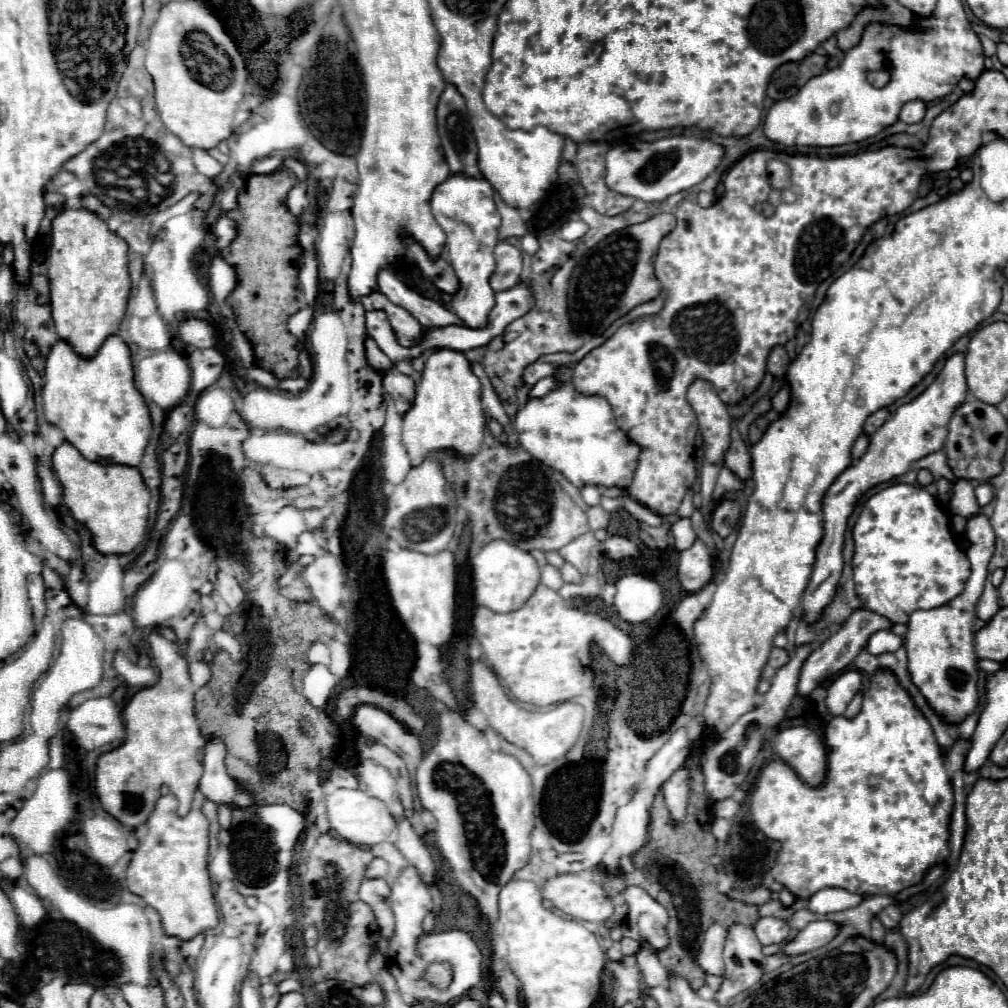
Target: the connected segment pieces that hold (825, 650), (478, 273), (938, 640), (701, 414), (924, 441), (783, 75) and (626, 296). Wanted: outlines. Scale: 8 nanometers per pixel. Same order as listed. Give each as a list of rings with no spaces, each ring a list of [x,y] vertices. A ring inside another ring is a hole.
[[[856,609],[848,621],[844,621],[844,625],[838,627],[838,631],[834,631],[818,649],[814,649],[810,653],[810,657],[806,659],[802,673],[800,673],[800,683],[798,683],[798,693],[800,695],[810,695],[820,683],[830,683],[840,671],[844,671],[846,667],[852,665],[854,657],[866,647],[870,635],[874,635],[880,629],[890,629],[894,623],[870,609]]]
[[[448,177],[434,189],[430,205],[438,225],[446,233],[441,256],[446,253],[447,261],[454,267],[454,273],[460,281],[458,291],[452,295],[452,311],[464,321],[464,325],[482,329],[488,321],[488,313],[496,305],[494,291],[490,287],[490,277],[496,271],[494,247],[498,245],[500,229],[500,215],[494,203],[494,187],[486,179],[472,181],[472,177]]]
[[[982,511],[980,515],[968,519],[964,535],[970,543],[964,549],[964,555],[970,561],[970,577],[964,585],[964,591],[938,609],[914,611],[910,615],[906,633],[908,669],[912,673],[912,681],[928,699],[928,703],[950,723],[962,721],[978,705],[978,667],[974,665],[976,653],[972,623],[976,617],[976,603],[982,595],[988,575],[988,563],[996,547],[996,535],[992,533],[989,518]]]
[[[694,381],[688,389],[688,403],[692,405],[700,433],[704,439],[704,455],[710,463],[722,463],[730,447],[730,415],[716,391],[706,381]]]
[[[954,353],[938,377],[910,403],[896,409],[896,413],[870,437],[870,447],[862,459],[858,459],[852,467],[848,467],[826,491],[824,495],[824,539],[816,549],[816,563],[812,569],[810,583],[804,593],[802,617],[806,621],[816,621],[822,609],[832,601],[836,593],[836,585],[842,573],[842,547],[844,547],[844,533],[848,527],[848,517],[854,511],[858,499],[872,489],[874,485],[886,483],[910,471],[912,463],[918,459],[940,451],[944,439],[948,435],[948,421],[952,419],[954,411],[966,401],[966,377],[964,377],[964,353]]]
[[[810,53],[802,61],[784,63],[772,75],[772,81],[768,85],[768,97],[774,101],[782,101],[796,95],[808,79],[820,75],[826,69],[826,61],[826,57]]]
[[[660,213],[640,225],[632,225],[612,237],[606,237],[580,259],[578,271],[574,269],[568,287],[568,317],[572,331],[600,335],[630,309],[660,295],[660,281],[654,277],[654,257],[662,237],[666,237],[674,227],[674,215]]]

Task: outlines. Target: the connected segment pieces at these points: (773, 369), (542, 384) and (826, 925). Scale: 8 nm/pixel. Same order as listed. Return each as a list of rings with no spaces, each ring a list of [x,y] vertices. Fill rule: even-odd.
[[[782,345],[772,347],[772,351],[770,351],[770,355],[768,355],[766,367],[768,367],[768,371],[770,371],[772,375],[776,375],[776,377],[782,377],[782,375],[786,373],[786,367],[788,367],[788,355],[786,355],[786,351],[784,351]]]
[[[544,377],[544,379],[540,379],[540,381],[532,387],[530,397],[544,397],[546,393],[554,391],[558,385],[560,385],[560,381],[558,381],[556,377]]]
[[[814,921],[810,925],[806,925],[802,931],[798,931],[798,935],[788,941],[782,947],[782,955],[784,957],[792,957],[792,955],[804,955],[810,953],[814,949],[824,947],[828,941],[832,941],[838,933],[838,925],[832,921]]]

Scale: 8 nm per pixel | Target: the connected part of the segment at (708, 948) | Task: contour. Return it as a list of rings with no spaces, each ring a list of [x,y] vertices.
[[[708,929],[704,933],[704,941],[700,945],[696,963],[708,973],[708,975],[722,975],[724,963],[722,963],[722,949],[724,949],[724,929]]]

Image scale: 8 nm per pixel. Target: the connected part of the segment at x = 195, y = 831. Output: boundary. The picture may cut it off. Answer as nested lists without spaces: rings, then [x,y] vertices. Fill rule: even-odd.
[[[162,787],[162,795],[146,821],[148,833],[140,841],[140,847],[128,865],[126,887],[160,913],[162,927],[168,935],[192,939],[218,923],[218,909],[208,877],[210,823],[202,813],[204,797],[200,797],[200,793],[196,793],[188,815],[180,815],[180,801],[176,801],[176,798],[178,800],[178,797],[172,797],[168,787]]]

